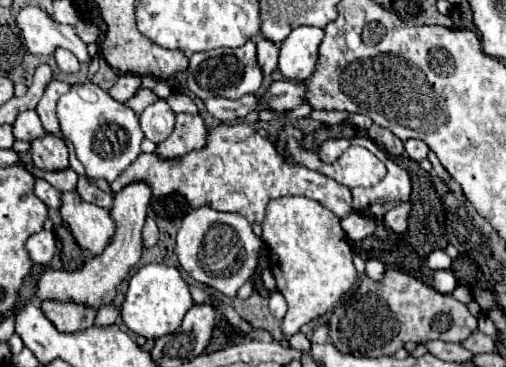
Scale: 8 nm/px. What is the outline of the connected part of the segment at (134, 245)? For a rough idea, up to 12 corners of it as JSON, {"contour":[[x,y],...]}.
{"contour":[[129,184],[115,194],[117,224],[101,256],[75,272],[47,268],[37,296],[95,308],[143,252],[141,228],[151,190]]}

